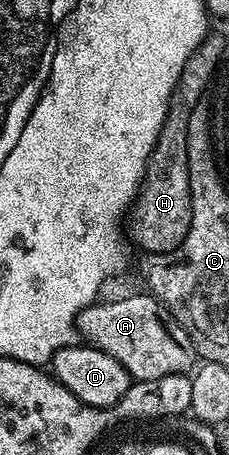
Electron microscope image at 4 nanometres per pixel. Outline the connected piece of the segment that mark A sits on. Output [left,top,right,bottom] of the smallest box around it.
[78,296,197,381]

